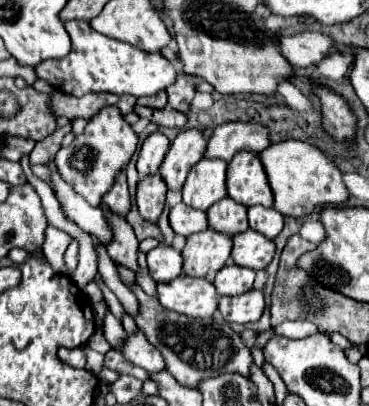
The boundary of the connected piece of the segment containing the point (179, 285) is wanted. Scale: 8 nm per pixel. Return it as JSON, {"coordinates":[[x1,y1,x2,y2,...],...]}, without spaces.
{"coordinates":[[178,276,172,282,158,284,158,300,166,310,190,318,210,318,218,306,218,294,206,278]]}

